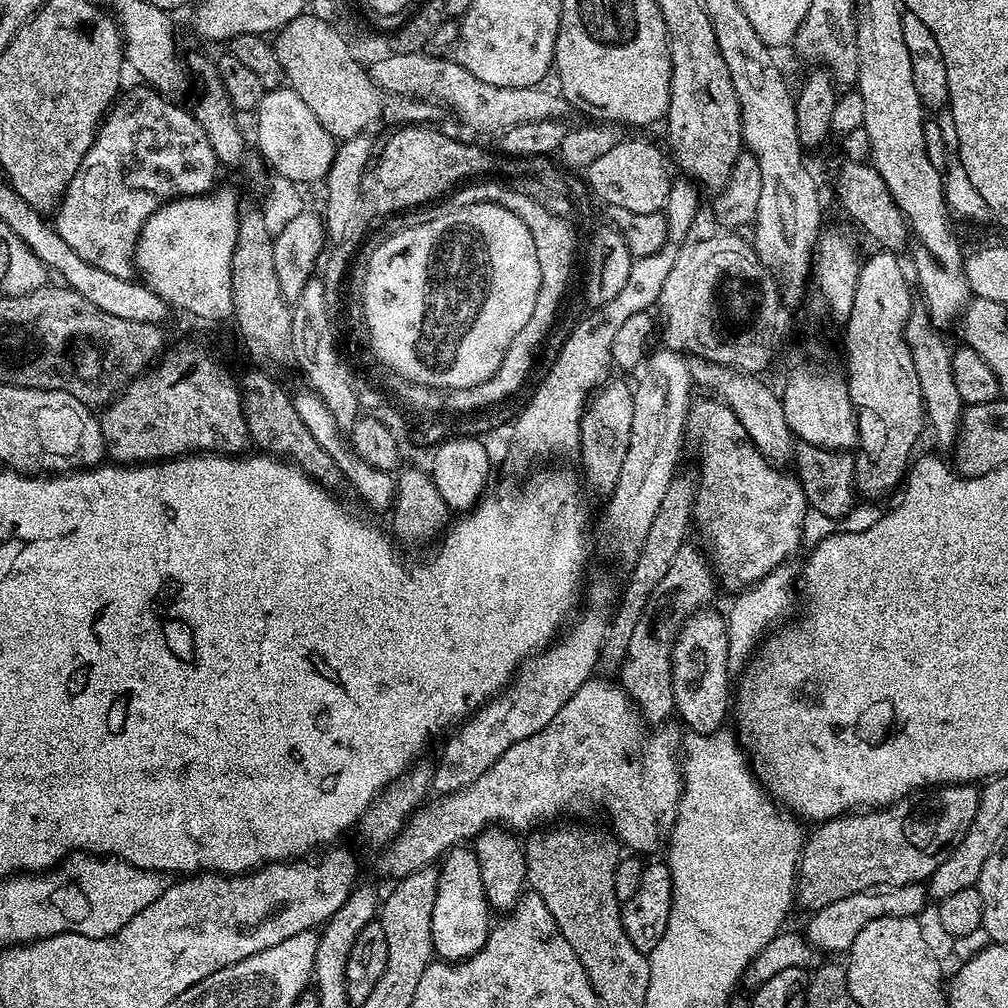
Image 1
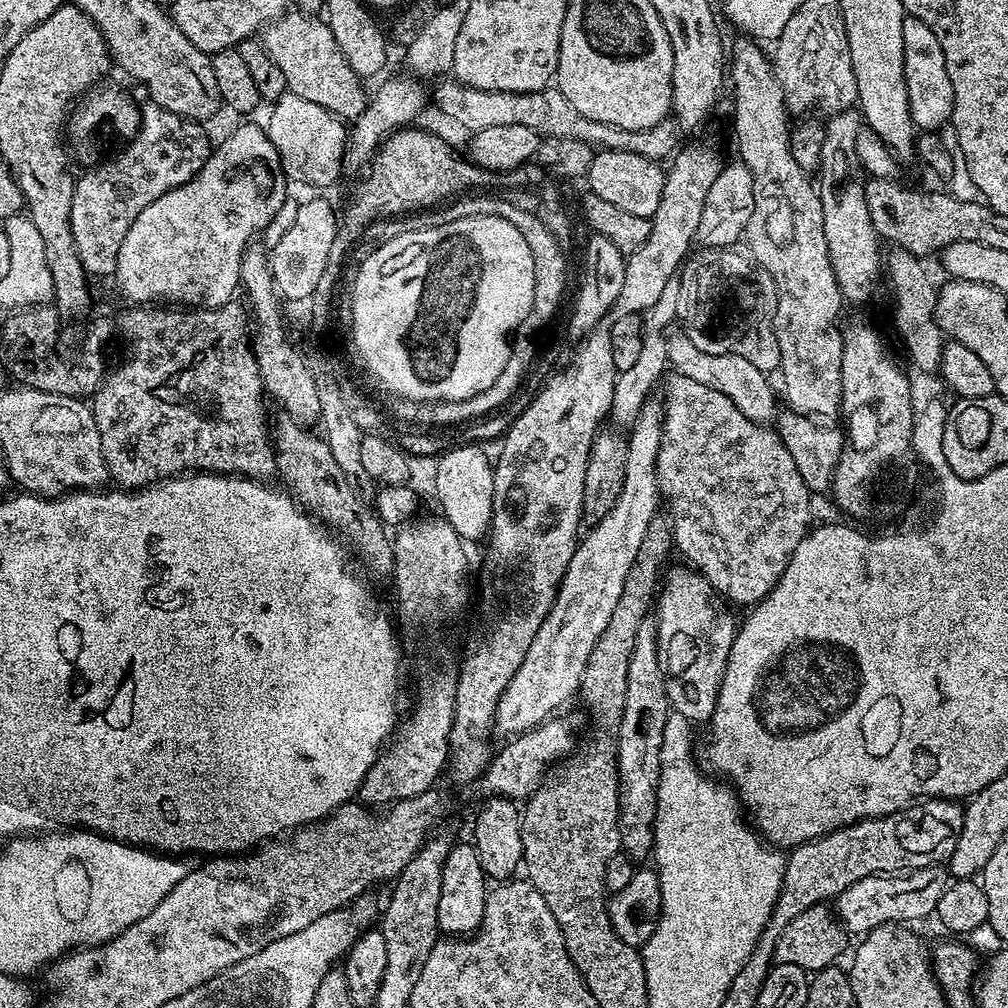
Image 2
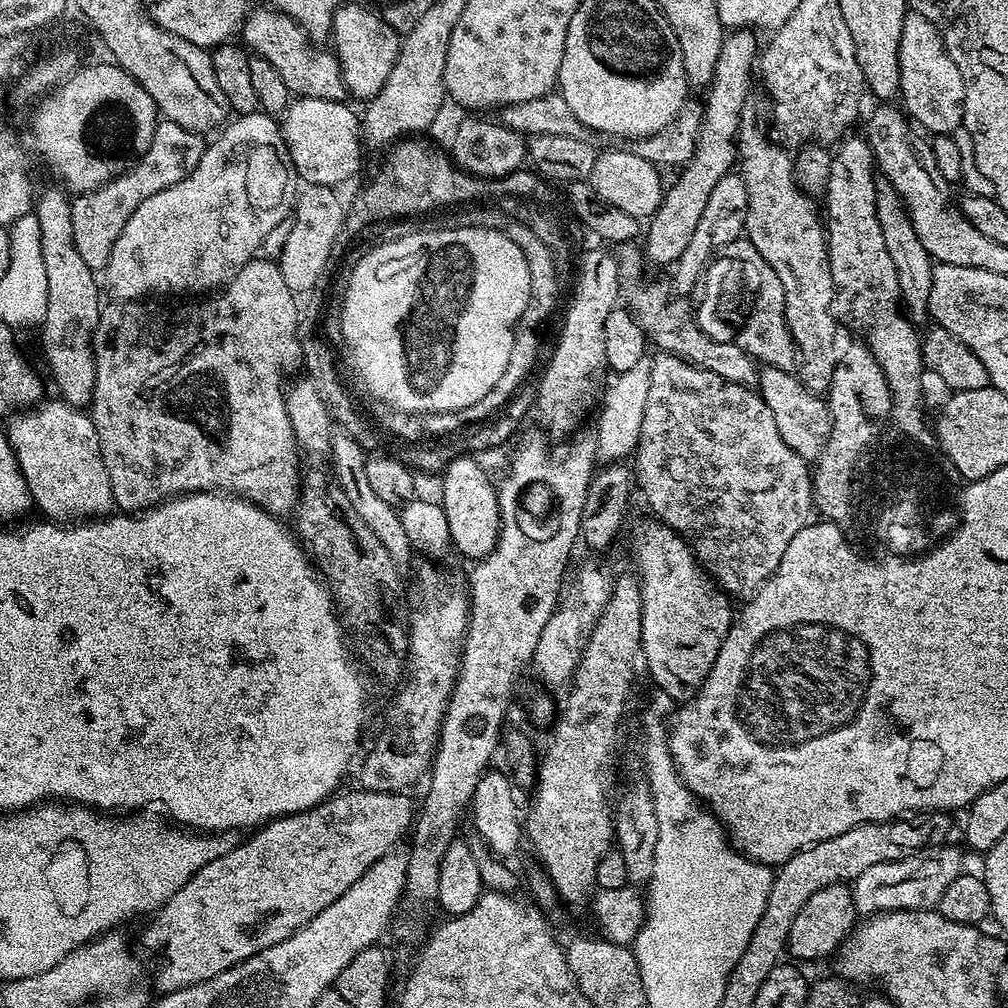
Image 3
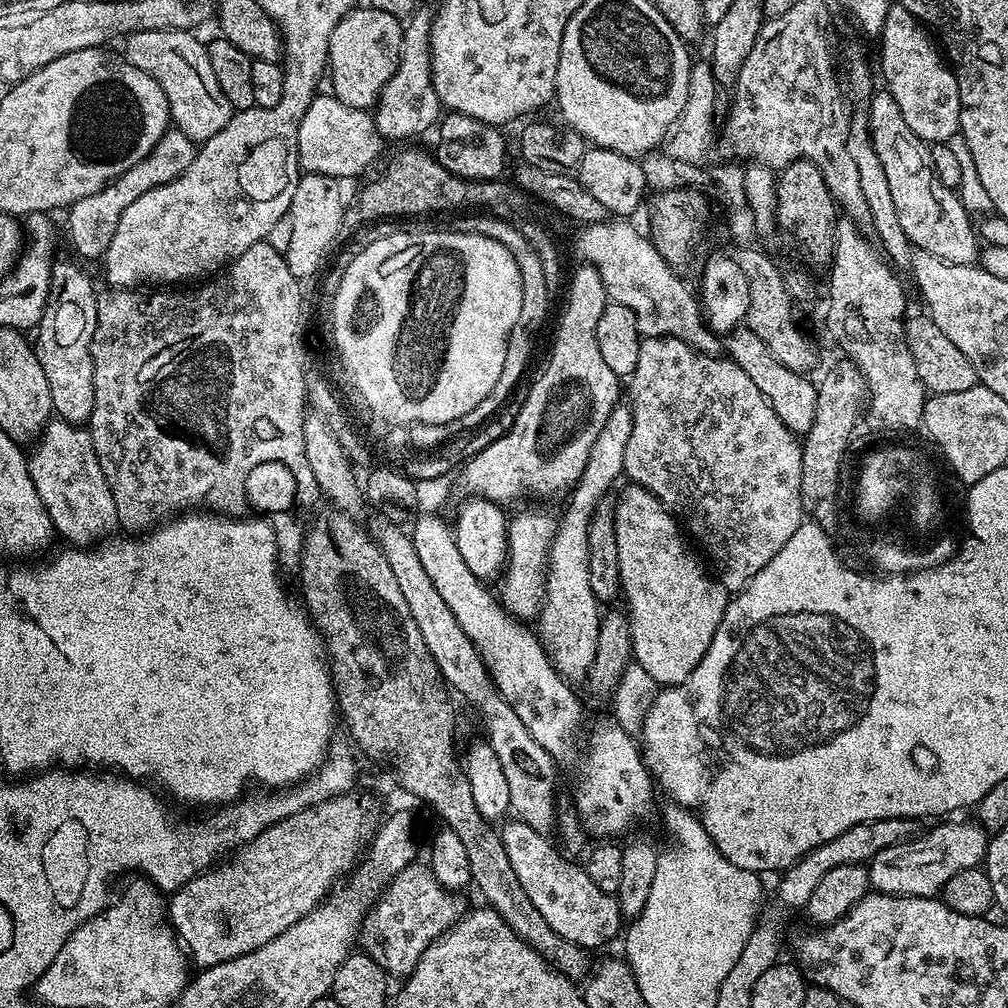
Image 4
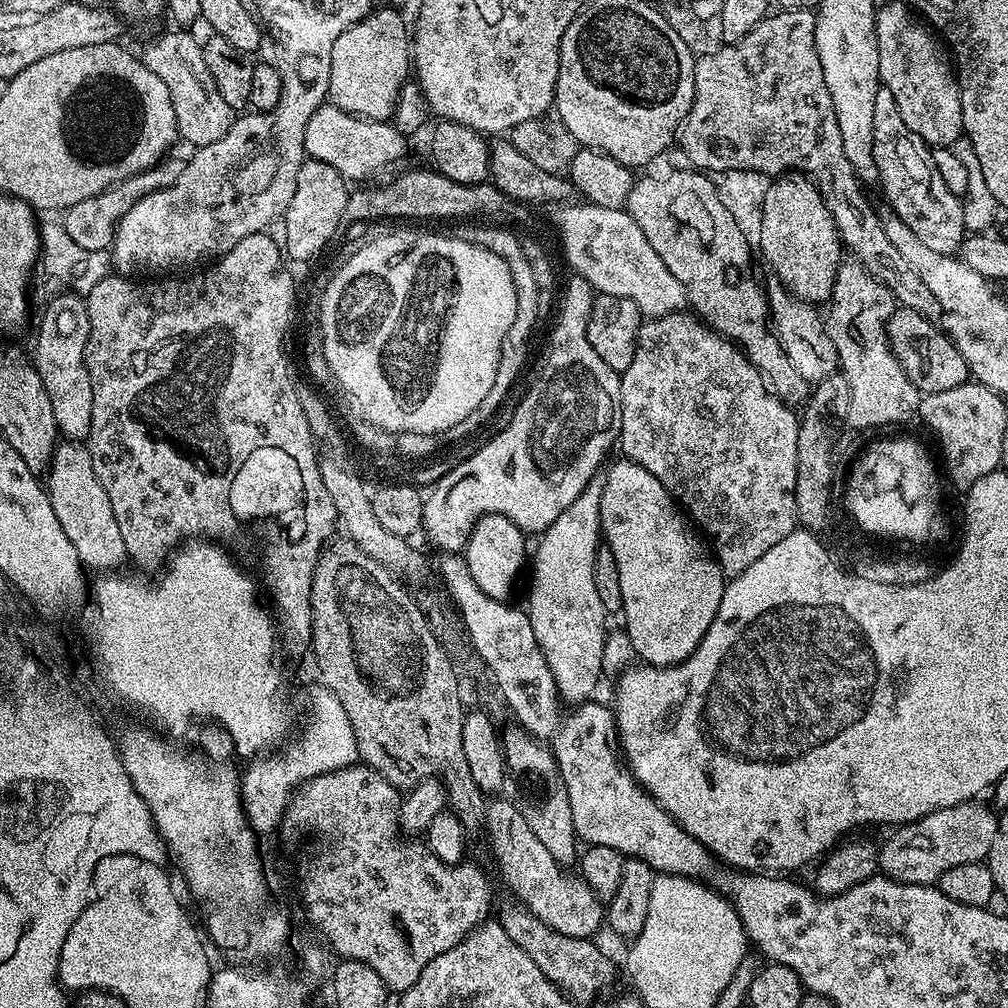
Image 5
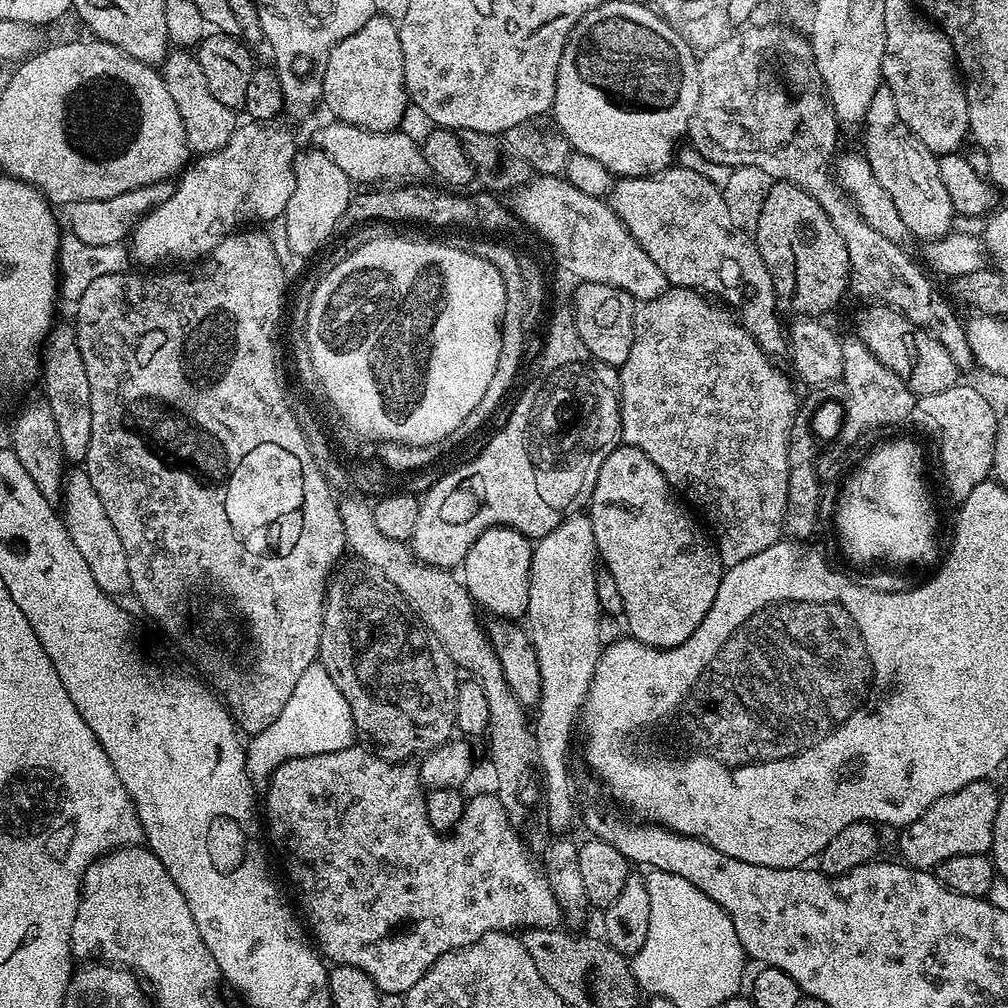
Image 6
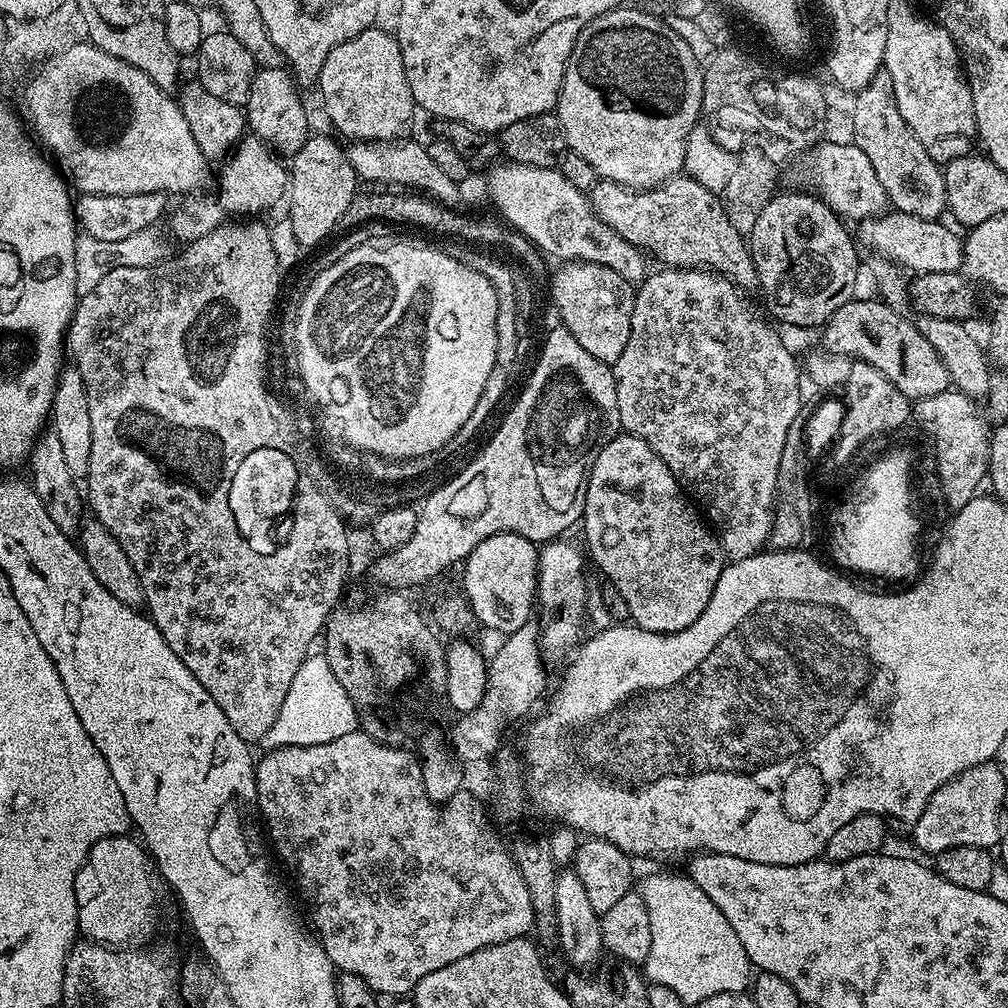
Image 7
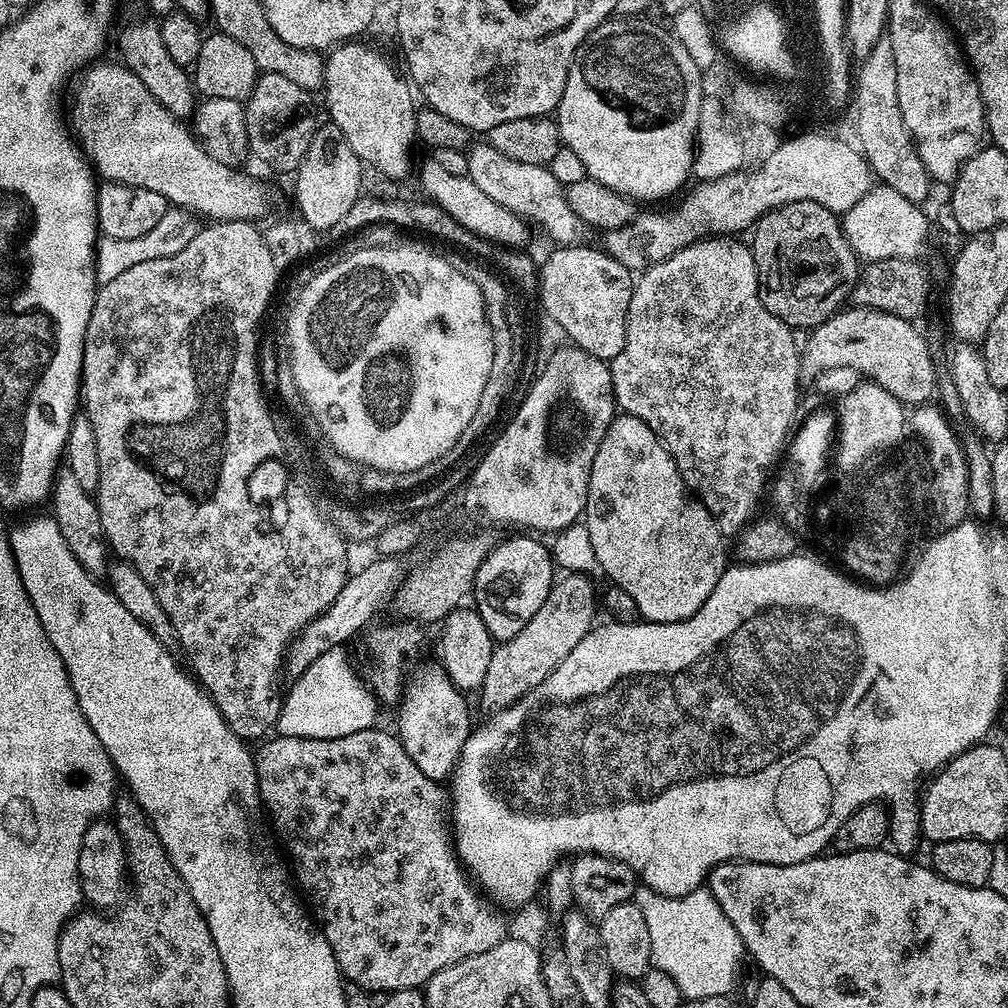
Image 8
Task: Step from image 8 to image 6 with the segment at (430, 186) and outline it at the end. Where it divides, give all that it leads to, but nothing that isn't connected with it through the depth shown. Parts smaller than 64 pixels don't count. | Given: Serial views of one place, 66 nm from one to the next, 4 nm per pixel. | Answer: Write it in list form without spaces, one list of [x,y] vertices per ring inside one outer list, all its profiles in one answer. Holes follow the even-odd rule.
[[[333,119],[316,132],[315,147],[321,148],[347,174],[349,180],[360,186],[372,186],[375,180],[396,180],[392,182],[424,182],[430,173],[426,166],[423,147],[404,130],[394,132],[371,132],[356,124],[343,124]]]

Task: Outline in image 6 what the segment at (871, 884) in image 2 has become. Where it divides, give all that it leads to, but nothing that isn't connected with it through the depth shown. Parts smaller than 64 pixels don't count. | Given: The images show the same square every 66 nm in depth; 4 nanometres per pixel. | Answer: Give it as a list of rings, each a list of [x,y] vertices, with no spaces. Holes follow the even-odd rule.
[[[979,780],[946,798],[938,798],[926,814],[903,825],[899,859],[911,868],[932,870],[946,858],[954,858],[958,854],[987,853],[992,846],[999,805],[998,788],[988,780]]]

